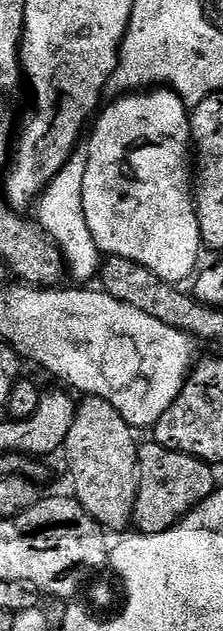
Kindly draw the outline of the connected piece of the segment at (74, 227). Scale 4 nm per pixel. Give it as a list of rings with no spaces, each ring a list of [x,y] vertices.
[[[87,152],[73,153],[66,167],[52,180],[38,203],[39,223],[49,239],[59,247],[67,274],[76,283],[92,283],[101,276],[102,254],[98,243],[94,243],[94,235],[90,235],[90,223],[86,223],[82,207],[82,179],[86,175],[87,162]]]

